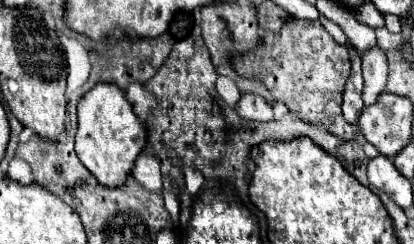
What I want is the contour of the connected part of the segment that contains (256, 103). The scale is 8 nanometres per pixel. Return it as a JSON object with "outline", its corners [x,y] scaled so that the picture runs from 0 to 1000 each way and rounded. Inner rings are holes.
{"outline":[[[585,385],[570,426],[570,459],[599,492],[628,492],[628,500],[662,492],[652,426],[633,393],[618,393],[618,385]]]}

